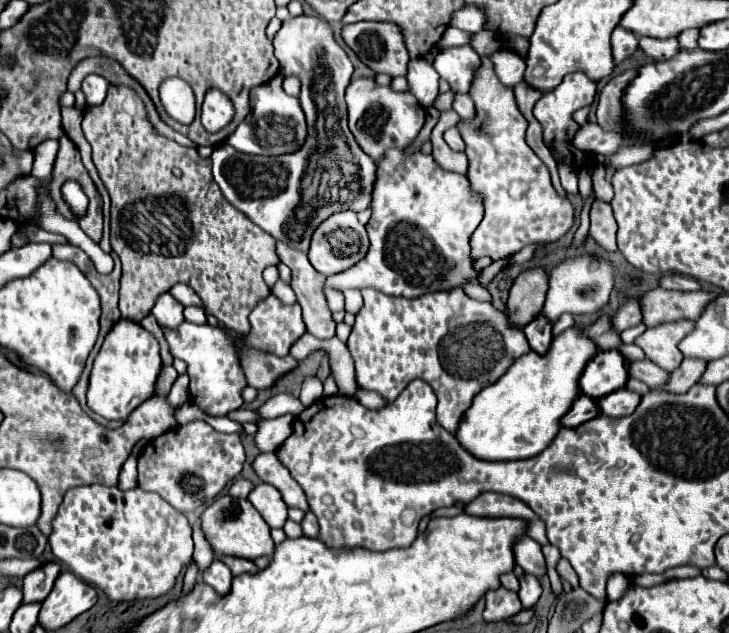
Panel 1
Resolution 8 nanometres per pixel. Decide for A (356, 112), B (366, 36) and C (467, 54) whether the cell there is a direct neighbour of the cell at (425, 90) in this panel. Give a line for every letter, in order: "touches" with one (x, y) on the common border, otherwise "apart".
A: touches (416, 99)
B: touches (406, 67)
C: touches (435, 70)

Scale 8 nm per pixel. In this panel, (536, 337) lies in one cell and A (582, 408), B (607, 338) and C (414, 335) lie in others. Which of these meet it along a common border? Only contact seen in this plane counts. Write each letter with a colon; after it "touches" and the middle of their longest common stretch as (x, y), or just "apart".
A: apart
B: apart
C: touches (526, 339)

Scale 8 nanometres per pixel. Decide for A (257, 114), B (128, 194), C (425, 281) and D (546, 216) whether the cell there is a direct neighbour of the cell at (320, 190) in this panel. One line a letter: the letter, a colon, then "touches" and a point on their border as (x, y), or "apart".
A: touches (278, 154)
B: touches (234, 206)
C: touches (373, 184)
D: apart

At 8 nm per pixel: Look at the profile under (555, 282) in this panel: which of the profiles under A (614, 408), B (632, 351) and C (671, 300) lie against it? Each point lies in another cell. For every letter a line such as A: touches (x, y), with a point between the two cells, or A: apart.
A: apart
B: apart
C: apart

